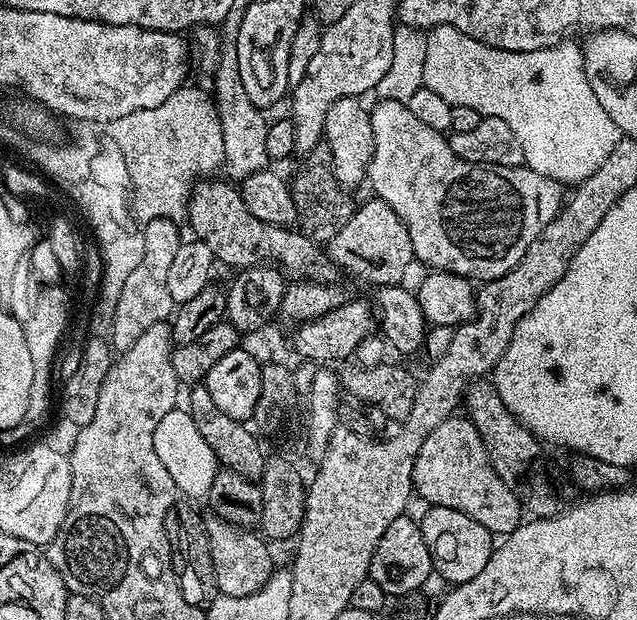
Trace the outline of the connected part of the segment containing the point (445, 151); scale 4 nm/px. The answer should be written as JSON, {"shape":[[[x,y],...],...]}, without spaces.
{"shape":[[[379,99],[377,103],[378,105],[373,105],[370,108],[374,153],[372,154],[372,162],[368,173],[368,185],[370,184],[371,190],[374,191],[371,193],[377,199],[388,202],[388,206],[392,206],[392,210],[396,210],[400,222],[404,222],[404,226],[408,230],[408,238],[412,238],[415,261],[419,265],[421,263],[427,264],[426,268],[430,270],[454,272],[456,275],[465,276],[471,282],[495,280],[504,274],[508,274],[508,270],[512,270],[512,266],[516,266],[516,262],[520,262],[520,258],[524,258],[524,250],[528,250],[528,246],[532,246],[532,242],[536,242],[540,230],[544,230],[544,226],[548,222],[552,222],[558,217],[558,213],[562,211],[564,203],[563,185],[525,166],[517,168],[516,166],[496,166],[495,164],[473,164],[468,162],[464,158],[457,156],[452,150],[449,139],[443,133],[432,130],[432,126],[424,126],[424,122],[420,122],[420,118],[416,118],[416,114],[412,114],[409,103],[384,99]]]}

